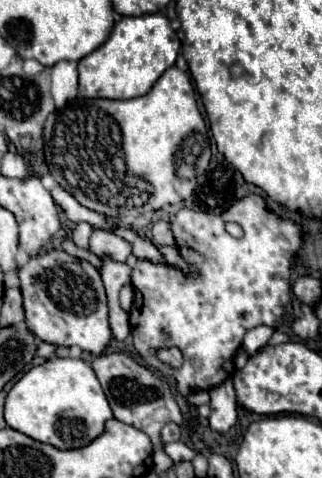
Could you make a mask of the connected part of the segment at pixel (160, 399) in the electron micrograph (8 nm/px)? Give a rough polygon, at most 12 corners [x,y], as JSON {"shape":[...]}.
{"shape":[[123,353],[93,371],[115,419],[163,450],[165,423],[179,425],[171,385]]}

